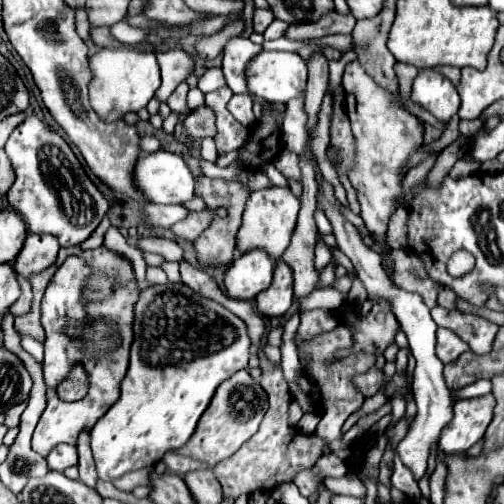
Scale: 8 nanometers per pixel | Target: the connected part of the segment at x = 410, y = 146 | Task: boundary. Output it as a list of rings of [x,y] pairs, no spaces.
[[[351,61],[345,67],[343,87],[357,155],[353,167],[349,167],[349,181],[357,191],[361,219],[365,221],[367,231],[371,231],[371,235],[375,235],[375,239],[385,245],[387,223],[395,211],[393,199],[401,193],[399,169],[405,165],[407,157],[423,143],[423,125],[397,103],[393,93],[377,85],[377,81],[361,67],[359,61]]]

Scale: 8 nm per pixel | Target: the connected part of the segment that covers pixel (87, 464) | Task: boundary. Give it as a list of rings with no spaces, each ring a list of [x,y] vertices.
[[[83,433],[83,439],[79,441],[79,479],[87,485],[93,487],[97,485],[97,473],[95,473],[95,463],[93,463],[93,455],[91,455],[91,447],[89,447],[89,439]]]

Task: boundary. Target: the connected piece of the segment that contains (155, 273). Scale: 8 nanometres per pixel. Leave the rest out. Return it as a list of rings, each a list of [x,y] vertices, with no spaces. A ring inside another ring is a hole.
[[[147,267],[147,281],[153,285],[161,285],[161,283],[167,283],[167,275],[159,267]]]

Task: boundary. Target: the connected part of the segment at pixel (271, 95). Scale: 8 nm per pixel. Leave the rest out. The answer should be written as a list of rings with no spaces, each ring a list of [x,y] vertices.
[[[261,51],[257,59],[253,59],[247,67],[249,91],[255,97],[265,99],[269,103],[289,103],[291,99],[303,97],[307,91],[307,77],[309,77],[307,61],[301,55],[289,51]]]

